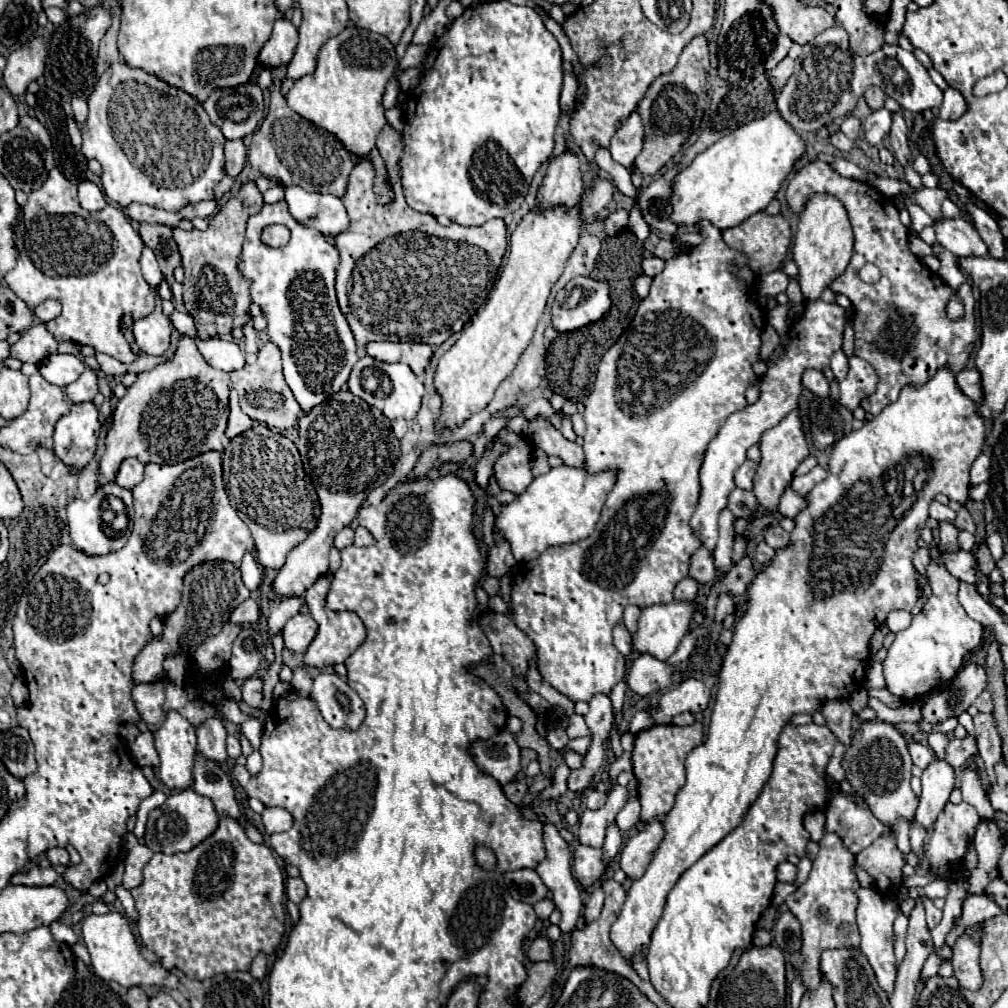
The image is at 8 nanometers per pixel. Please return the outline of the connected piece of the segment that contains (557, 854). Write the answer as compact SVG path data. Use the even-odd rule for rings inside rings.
M543 822L543 842L547 856L535 872L553 894L555 906L561 910L559 928L563 932L571 932L581 914L581 896L571 874L571 852L551 822Z

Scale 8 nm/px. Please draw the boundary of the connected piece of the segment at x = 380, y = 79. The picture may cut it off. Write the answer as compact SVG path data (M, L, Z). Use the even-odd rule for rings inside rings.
M345 28L319 48L315 72L295 80L287 94L287 104L299 116L333 132L361 162L363 154L375 146L377 132L387 122L381 98L395 66L395 48L385 36L363 28Z

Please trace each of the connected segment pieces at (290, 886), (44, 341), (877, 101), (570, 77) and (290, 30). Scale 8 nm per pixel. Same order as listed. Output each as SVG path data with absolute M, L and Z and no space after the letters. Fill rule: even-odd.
M287 878L285 882L285 892L287 898L295 904L299 904L305 898L305 882L301 878Z
M43 322L25 330L11 346L11 358L37 366L41 366L53 354L57 354L57 340Z
M869 86L869 88L865 90L863 98L865 98L865 102L867 102L867 106L869 106L871 110L879 110L879 108L883 106L885 92L881 92L881 88L877 88L877 86Z
M565 72L563 76L563 90L561 90L561 108L563 112L569 112L573 106L573 100L577 96L577 78L573 72Z
M279 18L279 20L275 20L273 34L265 42L265 46L261 48L257 60L265 68L277 68L281 64L289 64L289 60L293 58L295 46L297 46L297 30L295 30L295 26L289 20Z

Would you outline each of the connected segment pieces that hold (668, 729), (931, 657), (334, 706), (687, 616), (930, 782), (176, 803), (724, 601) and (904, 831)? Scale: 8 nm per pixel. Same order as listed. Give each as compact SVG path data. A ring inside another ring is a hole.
M695 722L691 726L653 726L635 736L633 748L633 772L641 784L641 820L653 822L663 818L673 802L677 790L685 784L685 756L703 742L703 726Z
M933 562L927 568L927 576L933 588L931 598L913 618L911 626L895 634L895 640L887 650L887 658L883 660L887 690L899 696L903 702L919 700L943 682L951 680L961 668L965 656L975 650L983 638L983 626L969 618L957 600L959 580L953 578L943 566Z
M319 674L313 682L313 692L311 696L317 700L317 706L319 706L319 712L321 716L325 718L325 722L331 726L331 728L337 728L337 730L357 730L365 718L365 704L363 700L359 698L359 694L355 690L349 688L349 684L341 682L337 674Z
M671 602L641 610L637 630L631 636L633 652L667 660L687 634L693 612L693 602Z
M933 758L933 762L925 768L923 776L923 792L919 798L919 808L915 812L915 820L931 828L937 816L943 812L949 802L949 794L955 788L955 768L945 758Z
M191 788L183 792L171 794L163 806L155 808L149 812L147 818L147 830L145 830L145 846L153 852L163 852L167 856L179 854L179 852L189 852L195 848L205 836L213 834L213 828L217 828L217 812L211 804L211 800L205 800L205 796L197 796Z
M721 592L719 598L717 598L717 610L715 610L715 620L717 622L723 622L723 618L727 614L733 614L735 612L735 602L733 602L733 596L729 592Z
M901 820L901 824L899 824L899 832L897 832L897 846L899 846L899 850L903 852L903 854L907 854L909 852L910 841L909 841L909 822L907 820Z

